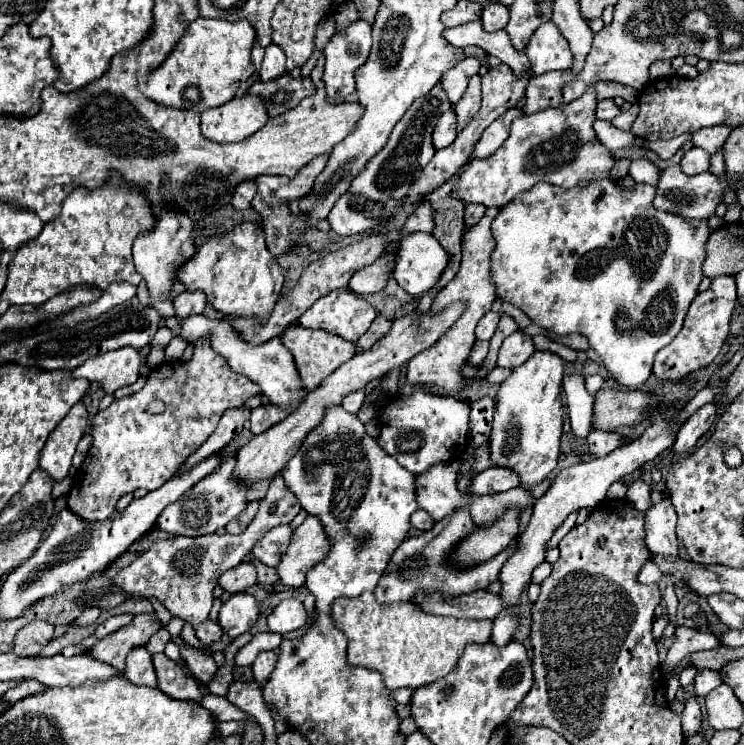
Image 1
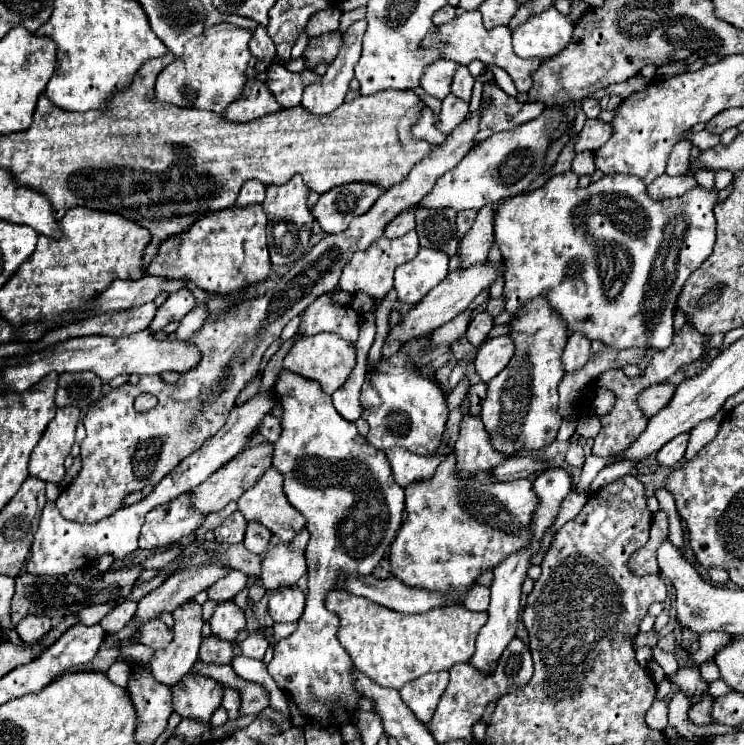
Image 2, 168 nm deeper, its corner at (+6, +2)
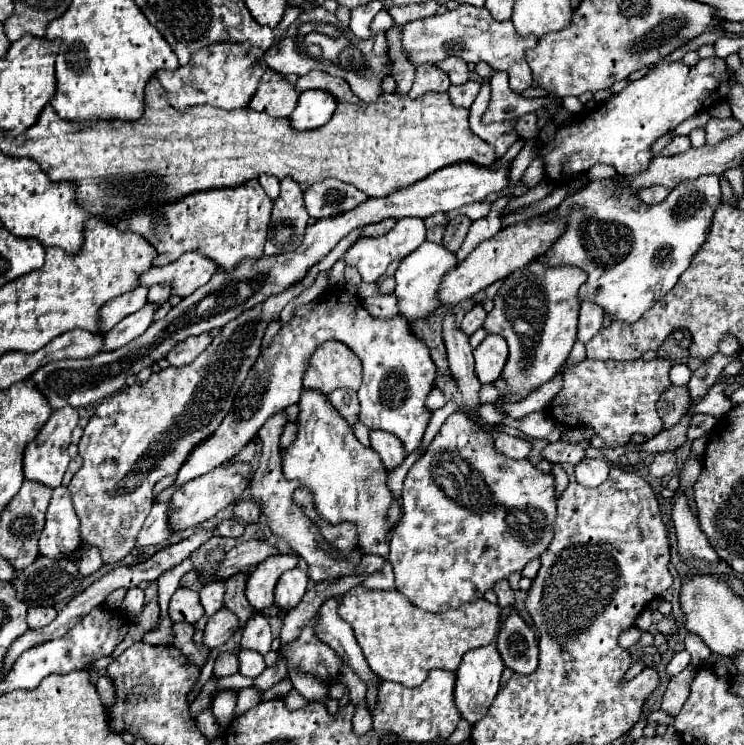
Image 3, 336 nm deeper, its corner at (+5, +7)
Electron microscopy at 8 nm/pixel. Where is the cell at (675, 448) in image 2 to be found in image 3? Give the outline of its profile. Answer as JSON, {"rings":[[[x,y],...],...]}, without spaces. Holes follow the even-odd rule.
{"rings":[[[662,451],[662,453],[656,453],[656,457],[650,465],[650,475],[666,477],[674,467],[676,467],[676,451]]]}

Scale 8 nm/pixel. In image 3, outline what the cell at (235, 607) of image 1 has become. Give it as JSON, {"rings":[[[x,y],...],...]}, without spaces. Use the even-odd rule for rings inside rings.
{"rings":[[[222,607],[206,623],[206,629],[204,629],[204,645],[208,649],[220,649],[234,635],[234,631],[238,629],[238,625],[240,625],[238,617],[234,617],[234,613],[230,613],[230,609]]]}

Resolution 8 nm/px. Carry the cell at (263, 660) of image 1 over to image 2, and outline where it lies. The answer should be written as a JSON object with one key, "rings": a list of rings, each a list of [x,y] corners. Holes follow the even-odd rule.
{"rings":[[[261,632],[249,634],[249,636],[243,638],[241,644],[239,644],[241,654],[245,654],[245,656],[249,656],[249,658],[255,658],[255,660],[263,660],[267,646],[269,646],[269,642],[265,640],[265,636],[263,636]]]}

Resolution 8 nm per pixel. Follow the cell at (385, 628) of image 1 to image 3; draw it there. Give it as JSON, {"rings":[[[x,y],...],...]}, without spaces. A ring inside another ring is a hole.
{"rings":[[[358,585],[340,597],[338,615],[352,625],[354,635],[362,647],[362,653],[364,653],[370,669],[374,673],[378,673],[380,679],[396,681],[406,687],[418,687],[424,683],[430,669],[438,667],[438,669],[446,669],[446,671],[456,671],[466,651],[488,645],[498,631],[500,607],[492,605],[484,599],[476,599],[476,601],[466,603],[452,611],[428,613],[428,611],[412,605],[400,591],[370,591],[370,589],[364,589],[362,585]]]}

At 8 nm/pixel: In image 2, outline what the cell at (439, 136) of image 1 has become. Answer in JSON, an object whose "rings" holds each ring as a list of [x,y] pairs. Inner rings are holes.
{"rings":[[[453,94],[443,98],[443,108],[441,108],[441,122],[439,122],[439,130],[441,132],[451,132],[457,124],[461,124],[467,116],[467,108],[469,104]]]}

